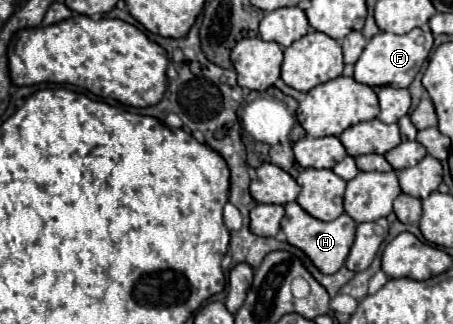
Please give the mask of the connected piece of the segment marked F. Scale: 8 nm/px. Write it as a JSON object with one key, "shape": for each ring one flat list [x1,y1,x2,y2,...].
{"shape":[[413,28,411,32,407,32,403,36,389,34,389,32,379,32,375,38,369,40,361,58,357,60,353,78,361,84,371,86,371,88,375,88,375,86,409,88,409,84,413,82,413,78,421,70,423,62,427,60,431,48,433,48,433,34,425,32,421,28]]}

